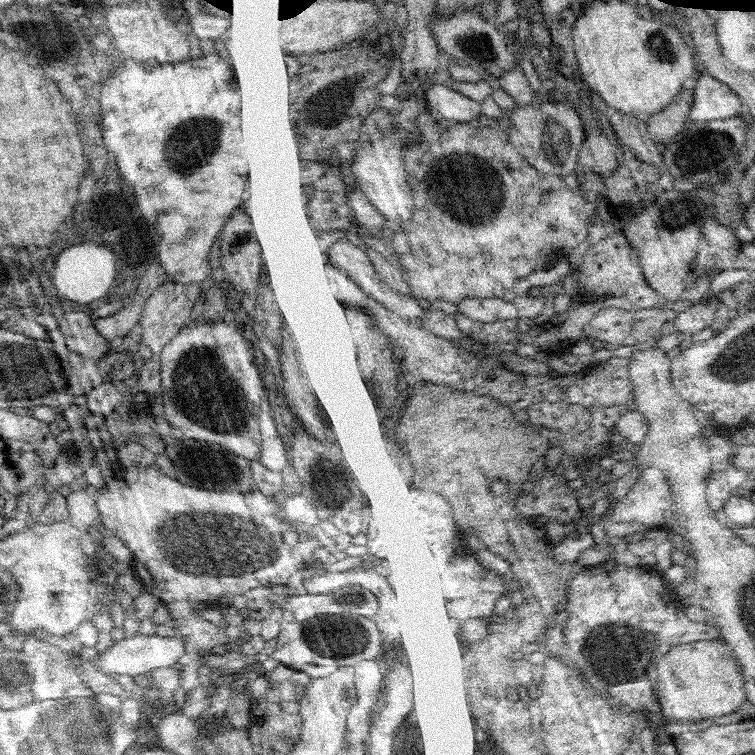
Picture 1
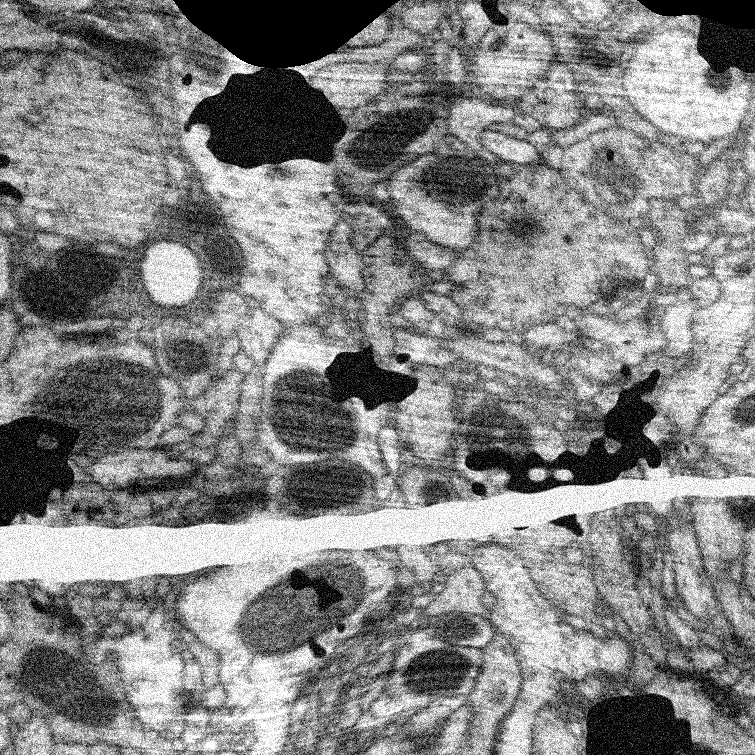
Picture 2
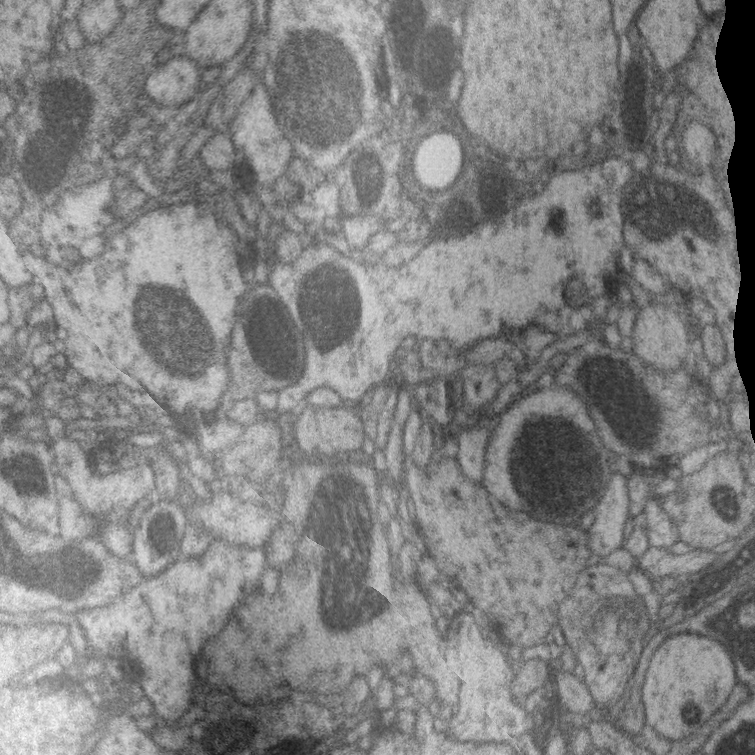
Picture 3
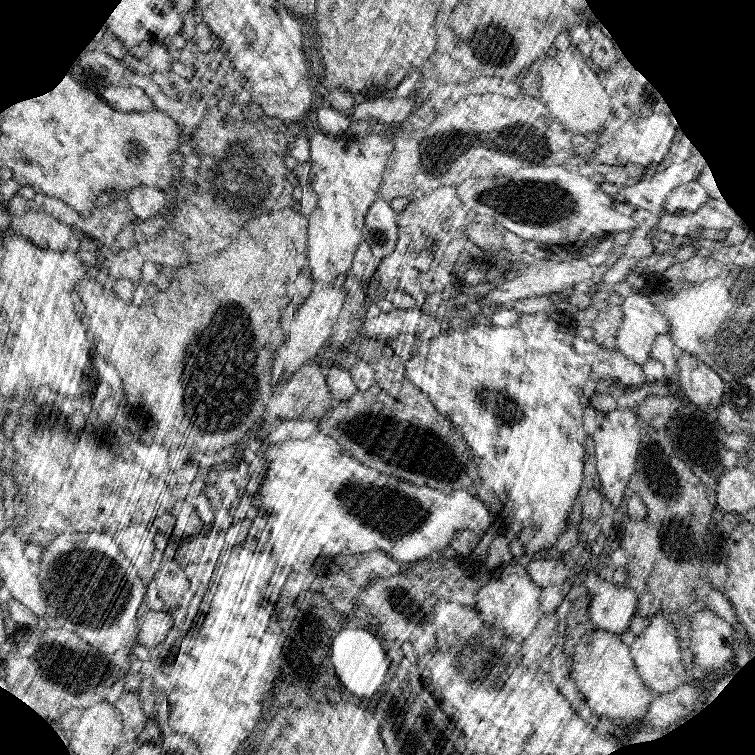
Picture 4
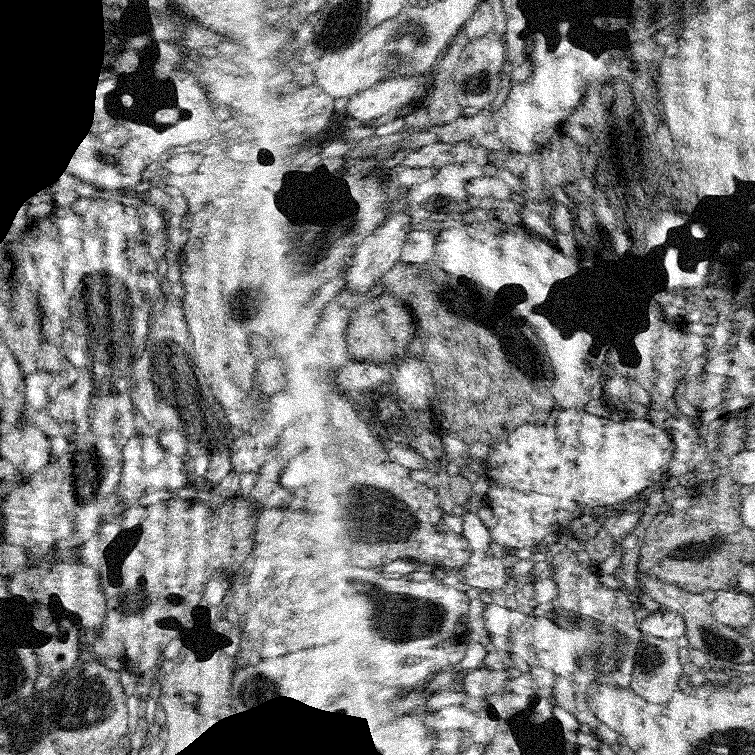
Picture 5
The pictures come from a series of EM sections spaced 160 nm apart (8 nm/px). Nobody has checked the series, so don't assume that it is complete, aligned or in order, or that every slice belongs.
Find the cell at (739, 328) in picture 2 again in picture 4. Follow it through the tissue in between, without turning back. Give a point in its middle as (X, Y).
(45, 230)

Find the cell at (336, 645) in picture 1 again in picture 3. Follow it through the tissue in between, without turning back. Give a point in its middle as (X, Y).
(113, 495)

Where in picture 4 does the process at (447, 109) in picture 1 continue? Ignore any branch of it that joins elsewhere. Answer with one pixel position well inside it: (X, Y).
(5, 549)

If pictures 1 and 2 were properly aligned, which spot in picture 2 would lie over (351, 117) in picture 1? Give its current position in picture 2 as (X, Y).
(403, 165)

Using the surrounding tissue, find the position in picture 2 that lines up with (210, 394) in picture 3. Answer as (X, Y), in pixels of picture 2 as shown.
(373, 571)

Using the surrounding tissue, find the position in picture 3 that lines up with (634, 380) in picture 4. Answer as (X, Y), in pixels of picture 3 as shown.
(31, 250)

